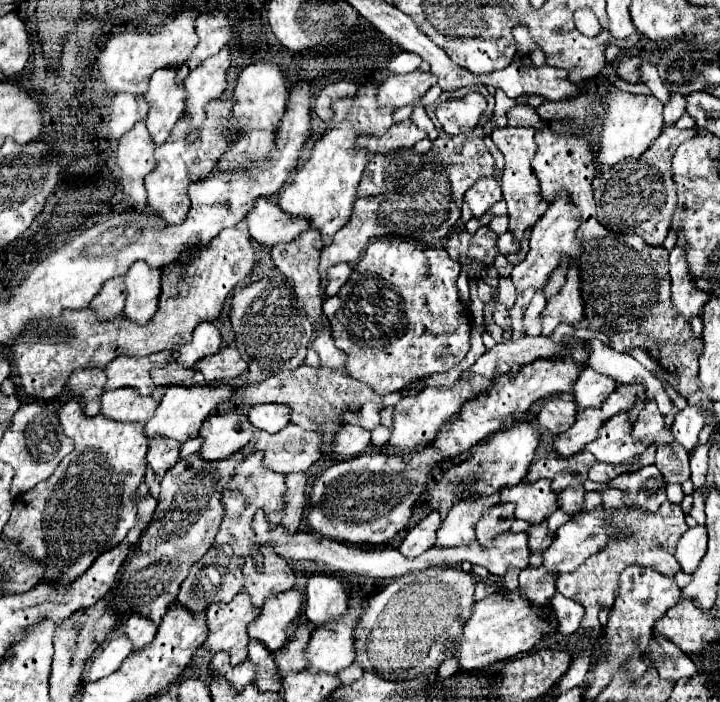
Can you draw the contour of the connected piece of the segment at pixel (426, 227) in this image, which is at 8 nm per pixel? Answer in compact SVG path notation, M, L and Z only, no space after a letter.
M483 84L469 86L469 90L479 90L479 94L487 98L487 110L481 116L479 130L451 136L451 134L445 134L443 128L439 128L439 138L433 142L431 154L425 154L427 162L423 164L423 168L419 168L419 176L415 176L415 180L383 196L357 198L349 222L333 236L333 242L321 250L321 264L319 264L321 292L325 292L325 286L327 286L327 268L339 262L355 264L371 240L401 236L403 240L415 240L429 248L441 246L443 240L455 228L457 220L461 218L463 194L471 188L471 184L475 184L475 180L481 180L483 176L495 178L495 162L489 150L485 148L483 128L481 128L493 114L495 98L487 92Z

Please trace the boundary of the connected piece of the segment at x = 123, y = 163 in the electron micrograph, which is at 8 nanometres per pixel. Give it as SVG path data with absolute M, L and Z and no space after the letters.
M137 122L121 140L119 140L119 152L117 162L123 172L123 188L125 194L131 200L131 206L135 210L145 210L147 206L147 194L143 186L143 178L155 170L155 156L153 156L155 144L153 138L145 126L145 122Z

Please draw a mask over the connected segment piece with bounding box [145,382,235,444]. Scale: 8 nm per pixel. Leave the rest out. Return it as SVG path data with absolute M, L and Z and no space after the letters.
M193 382L189 386L183 386L183 384L169 386L161 404L155 410L155 416L145 424L145 436L151 438L151 436L159 434L159 436L181 440L181 444L183 444L185 440L199 436L201 424L211 414L211 410L215 410L221 402L227 402L233 392L235 392L233 384L199 384L199 382Z

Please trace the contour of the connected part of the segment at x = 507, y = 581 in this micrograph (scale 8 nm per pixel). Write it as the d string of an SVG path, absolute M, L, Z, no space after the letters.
M509 568L509 570L505 572L505 576L503 576L503 586L505 586L507 590L517 590L517 588L519 588L517 576L519 576L519 568Z

